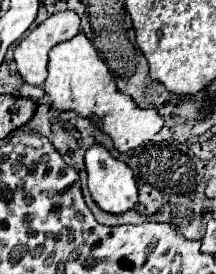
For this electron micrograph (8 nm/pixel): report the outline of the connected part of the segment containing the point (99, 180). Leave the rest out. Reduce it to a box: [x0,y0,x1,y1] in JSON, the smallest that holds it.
[85,145,137,213]

